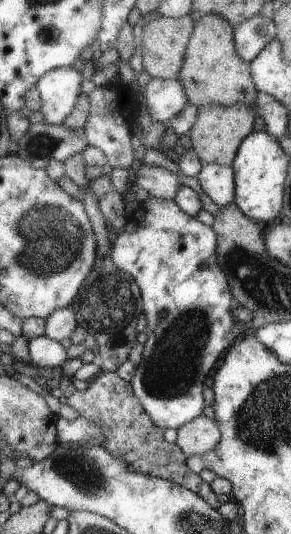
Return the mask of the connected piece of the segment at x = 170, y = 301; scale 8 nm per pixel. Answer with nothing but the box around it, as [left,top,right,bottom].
[110,197,253,429]

